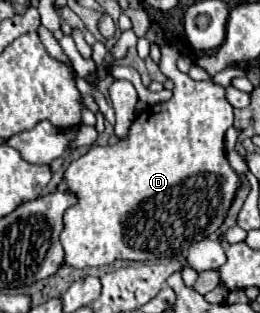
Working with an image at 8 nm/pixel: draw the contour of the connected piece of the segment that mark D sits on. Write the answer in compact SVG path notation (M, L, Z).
M164 45L160 51L160 69L174 81L172 99L146 107L132 121L124 139L106 147L92 145L88 153L72 161L66 169L64 179L68 189L78 195L78 203L64 213L64 231L60 235L66 265L84 269L110 265L116 259L158 261L170 257L170 253L184 253L190 243L202 241L222 227L234 195L240 189L240 177L230 167L224 149L224 133L234 119L224 89L212 81L194 81L186 73L180 73L176 67L176 59L180 57L176 47Z

